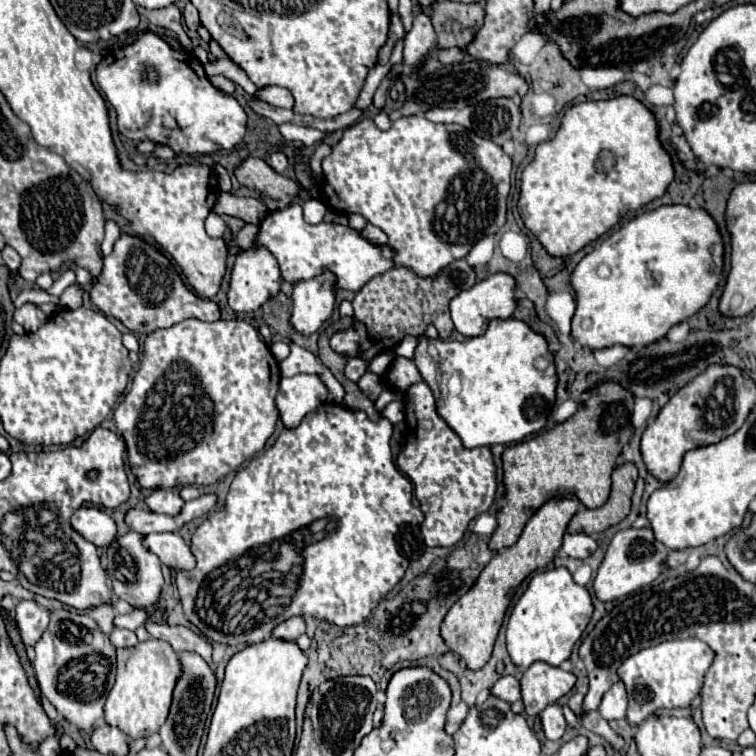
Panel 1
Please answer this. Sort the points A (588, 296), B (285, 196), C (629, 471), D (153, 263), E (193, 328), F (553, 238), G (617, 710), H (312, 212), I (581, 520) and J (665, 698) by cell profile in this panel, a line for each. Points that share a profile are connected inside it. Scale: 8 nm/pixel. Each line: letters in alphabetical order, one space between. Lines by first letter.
A
B
C I
D
E
F
G
H
J

